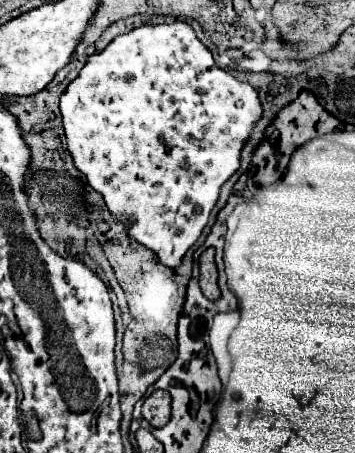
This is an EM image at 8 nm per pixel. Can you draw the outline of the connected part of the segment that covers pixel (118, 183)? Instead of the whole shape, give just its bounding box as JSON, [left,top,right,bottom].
[60,23,262,267]

